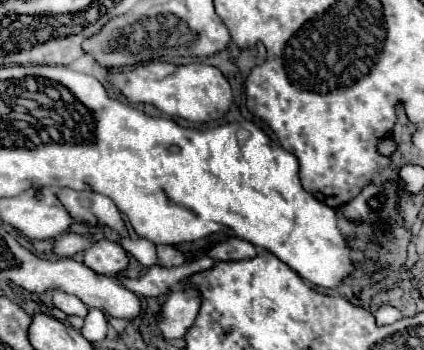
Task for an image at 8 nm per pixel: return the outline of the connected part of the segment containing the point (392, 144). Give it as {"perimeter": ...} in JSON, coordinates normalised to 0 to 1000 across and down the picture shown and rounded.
{"perimeter":[[[910,389],[910,394],[901,394],[901,400],[892,406],[892,434],[896,434],[901,446],[925,446],[934,429],[939,429],[939,411],[934,411],[929,389]]]}

